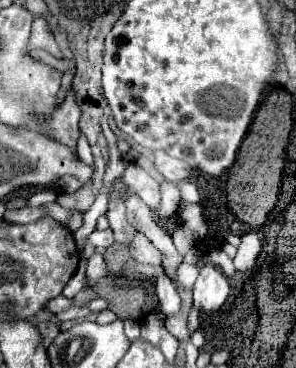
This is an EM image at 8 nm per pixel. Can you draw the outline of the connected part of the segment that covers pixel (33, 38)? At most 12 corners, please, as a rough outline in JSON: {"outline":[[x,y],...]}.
{"outline":[[34,17],[28,49],[46,49],[58,59],[58,49],[46,21]]}

